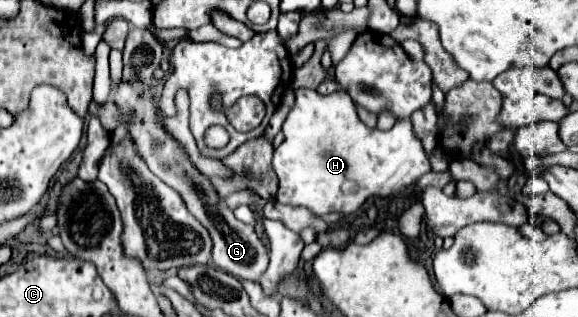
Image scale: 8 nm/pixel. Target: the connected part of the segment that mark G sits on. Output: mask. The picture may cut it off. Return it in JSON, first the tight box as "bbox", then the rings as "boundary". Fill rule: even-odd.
{"bbox":[113,81,269,281],"boundary":[[[121,81],[121,85],[115,87],[115,91],[113,91],[113,101],[121,107],[121,111],[133,115],[131,135],[137,141],[137,149],[139,149],[143,161],[161,181],[165,181],[169,187],[173,187],[183,197],[189,211],[209,229],[211,239],[213,239],[211,263],[217,269],[221,269],[233,277],[241,277],[247,281],[259,281],[261,275],[267,271],[267,263],[269,263],[269,253],[267,253],[265,245],[257,237],[253,225],[247,225],[247,223],[241,223],[235,219],[233,211],[225,205],[225,201],[217,197],[209,179],[193,167],[185,149],[169,133],[165,133],[159,119],[155,117],[155,105],[151,101],[153,95],[155,95],[153,89],[147,83],[139,83],[139,81],[133,81],[133,83]]]}

